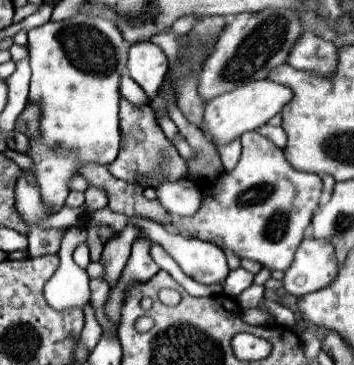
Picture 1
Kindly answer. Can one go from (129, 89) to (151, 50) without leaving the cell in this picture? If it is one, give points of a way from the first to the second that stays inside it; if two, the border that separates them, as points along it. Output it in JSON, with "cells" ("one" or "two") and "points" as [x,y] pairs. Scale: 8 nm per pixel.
{"cells":"two","points":[[127,75],[130,75],[130,78],[140,85],[140,88],[144,90],[149,99]]}

